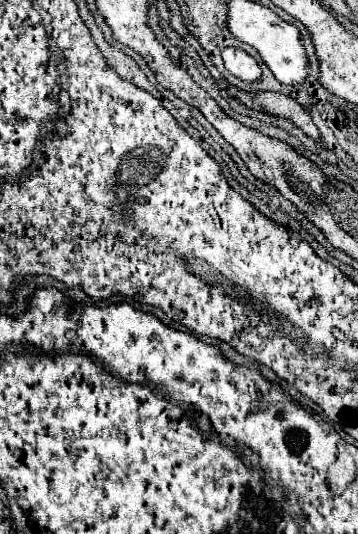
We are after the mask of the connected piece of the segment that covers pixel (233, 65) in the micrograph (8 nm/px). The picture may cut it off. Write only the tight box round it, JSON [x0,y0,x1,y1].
[223,47,261,83]

